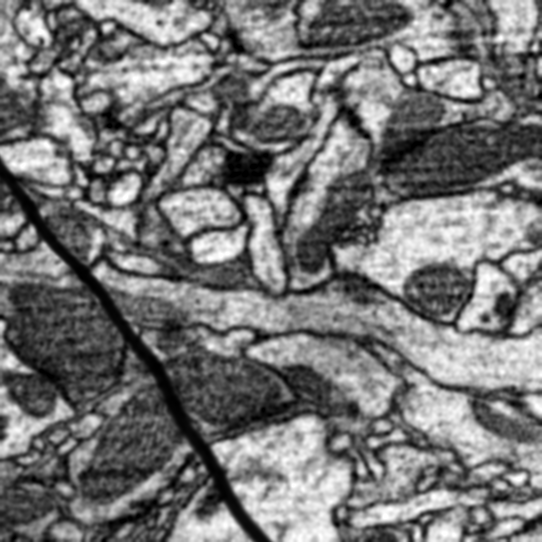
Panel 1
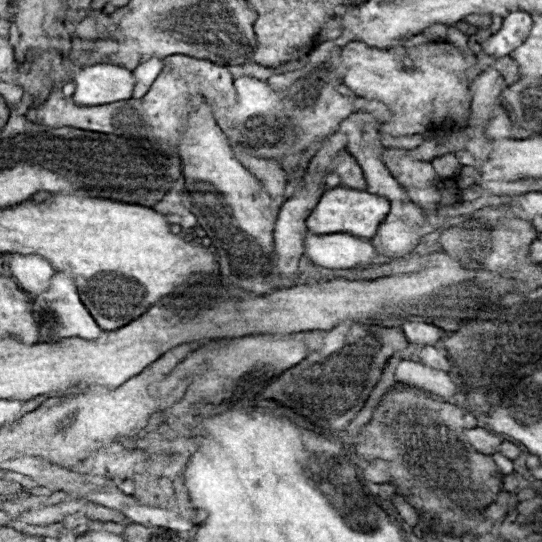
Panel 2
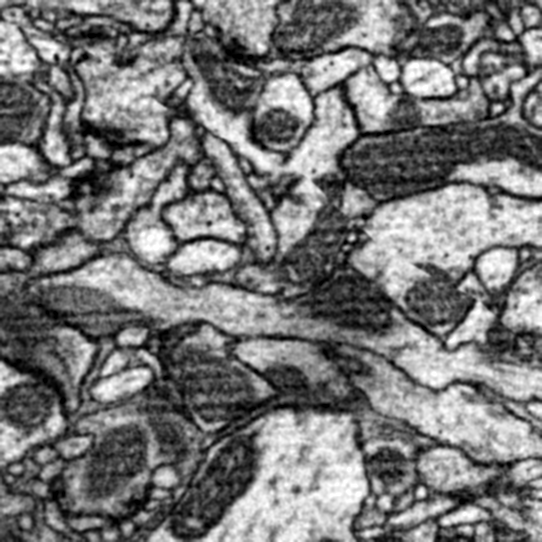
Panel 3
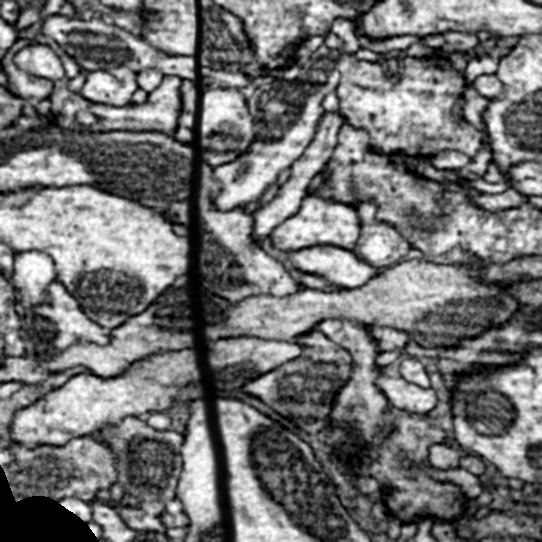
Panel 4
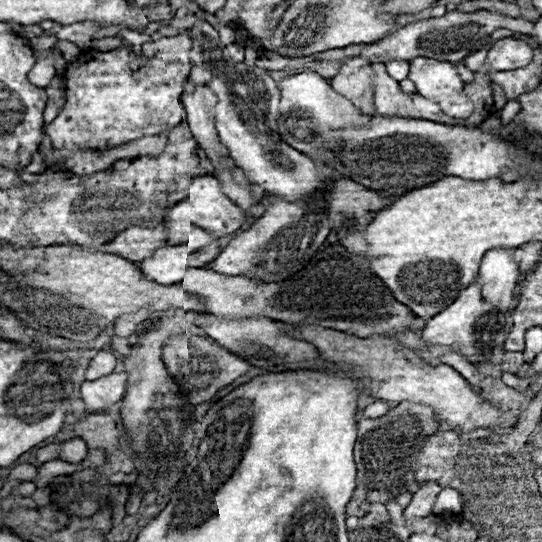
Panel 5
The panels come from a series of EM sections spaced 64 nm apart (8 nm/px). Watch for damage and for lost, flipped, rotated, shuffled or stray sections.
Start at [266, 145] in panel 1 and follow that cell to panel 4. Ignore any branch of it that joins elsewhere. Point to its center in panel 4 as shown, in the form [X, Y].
[217, 125]

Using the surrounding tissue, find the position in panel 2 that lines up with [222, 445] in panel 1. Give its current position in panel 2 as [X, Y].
[321, 445]

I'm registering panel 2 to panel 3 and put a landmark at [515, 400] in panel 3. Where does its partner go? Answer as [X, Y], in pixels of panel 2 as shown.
[36, 394]

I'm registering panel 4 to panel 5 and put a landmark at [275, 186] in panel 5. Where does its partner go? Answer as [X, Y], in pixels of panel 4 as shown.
[237, 203]

